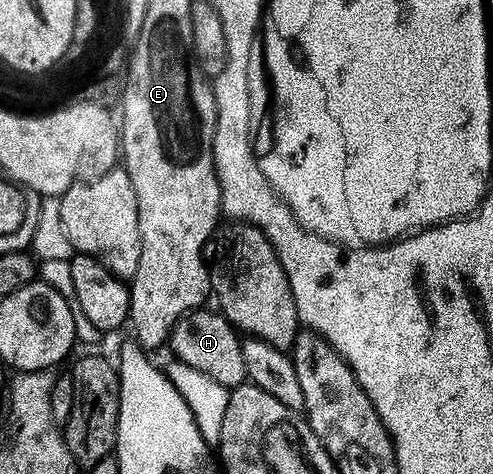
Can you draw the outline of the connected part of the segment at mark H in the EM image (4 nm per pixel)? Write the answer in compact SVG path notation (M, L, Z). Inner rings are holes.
M201 308L193 310L178 319L172 330L170 347L175 361L190 364L190 368L198 368L198 372L206 372L210 380L218 380L228 391L248 382L246 363L242 357L242 338L235 326L224 318L224 315L215 309Z

